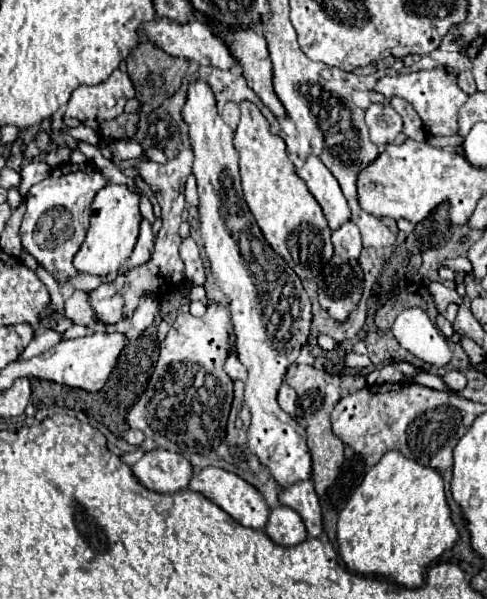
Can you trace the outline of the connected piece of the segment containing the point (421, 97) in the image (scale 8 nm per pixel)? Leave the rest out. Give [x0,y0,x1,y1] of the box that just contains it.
[375,69,467,137]

